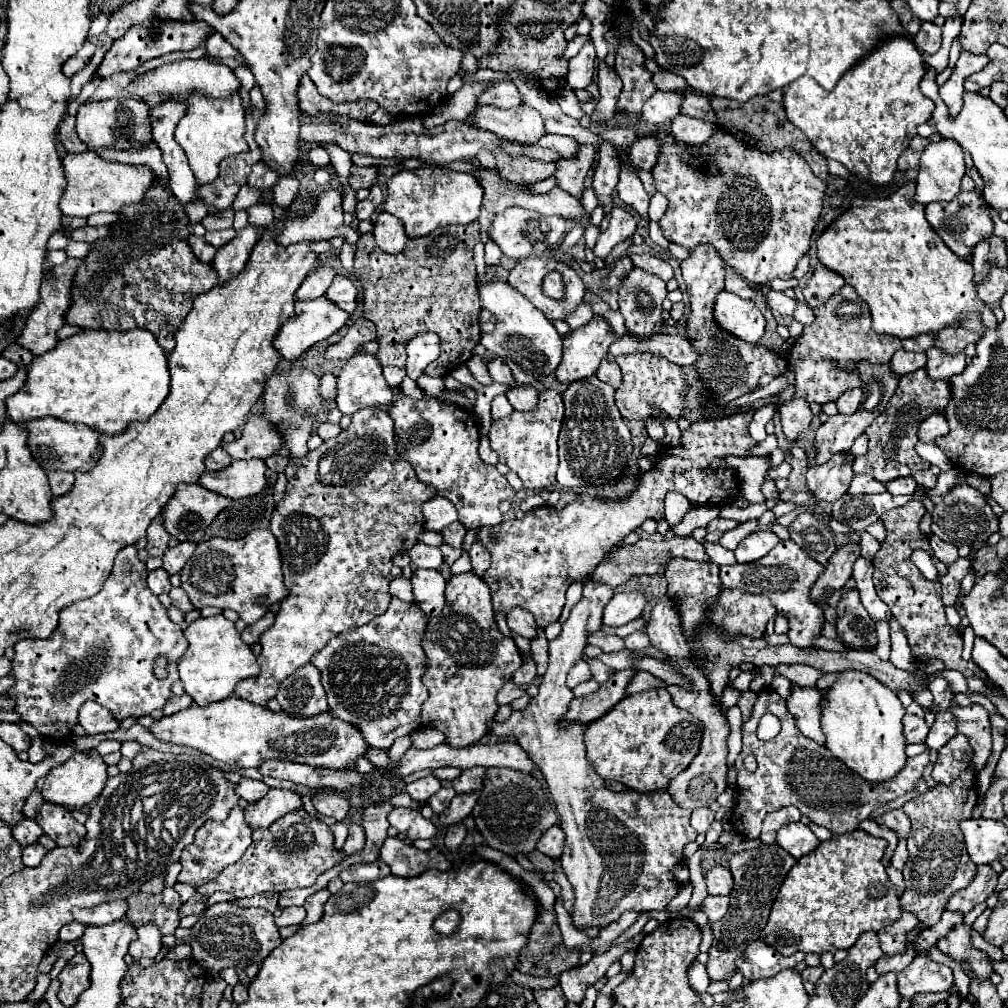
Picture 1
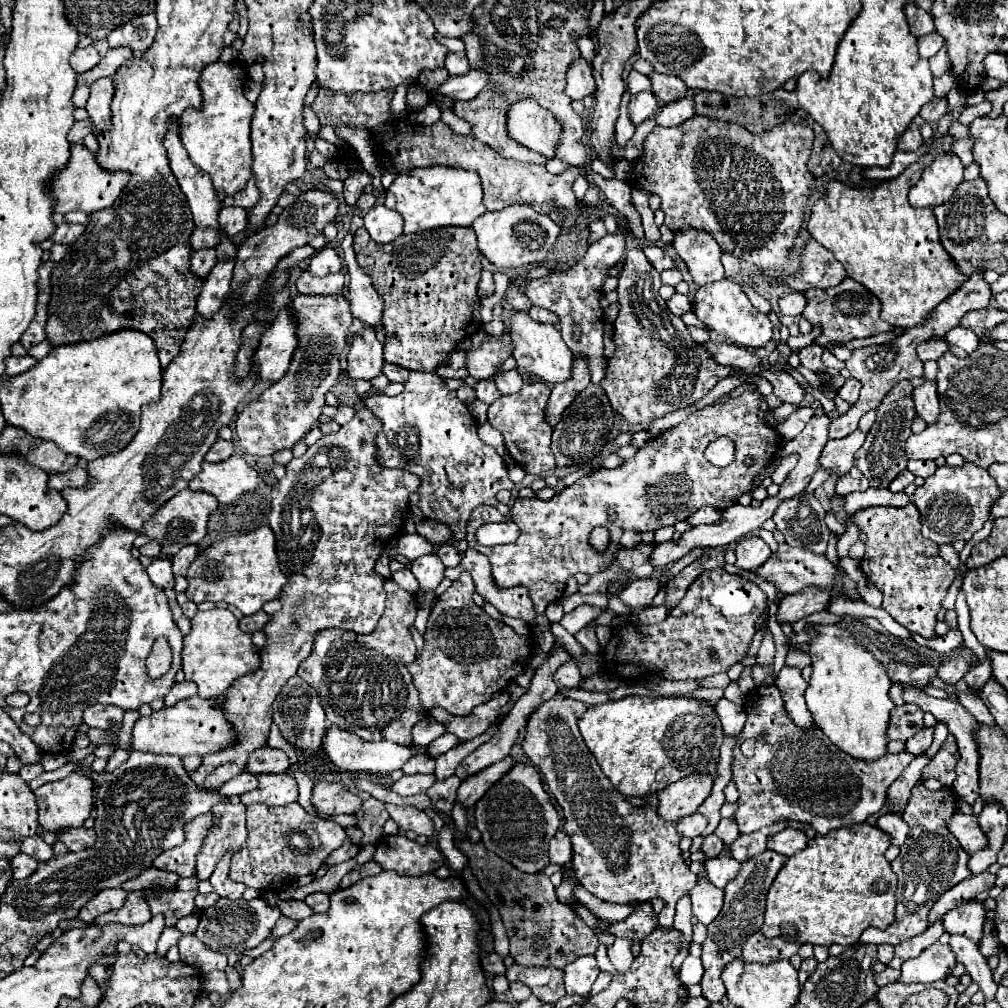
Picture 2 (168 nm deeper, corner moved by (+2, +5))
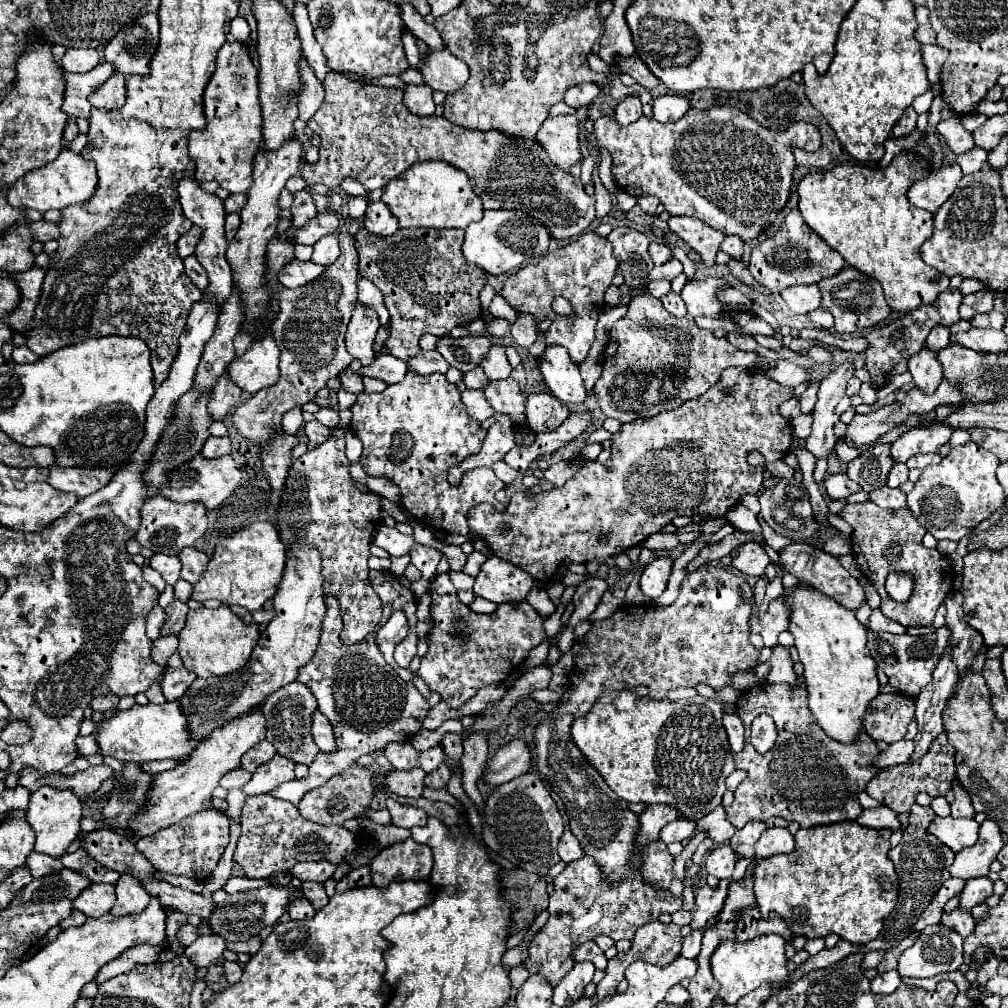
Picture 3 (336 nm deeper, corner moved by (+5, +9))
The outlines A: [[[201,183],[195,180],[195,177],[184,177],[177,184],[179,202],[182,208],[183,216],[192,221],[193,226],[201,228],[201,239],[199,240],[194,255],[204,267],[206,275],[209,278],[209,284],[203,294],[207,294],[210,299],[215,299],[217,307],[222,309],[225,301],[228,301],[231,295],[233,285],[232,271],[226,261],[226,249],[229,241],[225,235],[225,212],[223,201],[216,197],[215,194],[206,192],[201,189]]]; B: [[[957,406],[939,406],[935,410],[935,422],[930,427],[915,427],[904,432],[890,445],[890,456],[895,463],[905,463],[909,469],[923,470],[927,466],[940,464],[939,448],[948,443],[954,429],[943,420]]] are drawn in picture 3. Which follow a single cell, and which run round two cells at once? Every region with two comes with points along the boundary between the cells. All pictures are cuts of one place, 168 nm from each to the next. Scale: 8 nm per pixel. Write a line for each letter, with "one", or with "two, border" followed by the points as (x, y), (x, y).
A: one
B: two, border (938, 452), (920, 452), (912, 455), (905, 463)

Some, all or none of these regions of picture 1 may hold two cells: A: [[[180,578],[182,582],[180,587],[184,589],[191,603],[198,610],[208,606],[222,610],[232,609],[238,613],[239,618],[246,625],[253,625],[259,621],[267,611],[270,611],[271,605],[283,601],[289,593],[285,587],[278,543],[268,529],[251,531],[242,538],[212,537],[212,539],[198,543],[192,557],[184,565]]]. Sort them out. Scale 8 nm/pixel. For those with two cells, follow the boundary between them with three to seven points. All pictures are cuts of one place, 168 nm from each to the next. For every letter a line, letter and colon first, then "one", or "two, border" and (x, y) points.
A: one

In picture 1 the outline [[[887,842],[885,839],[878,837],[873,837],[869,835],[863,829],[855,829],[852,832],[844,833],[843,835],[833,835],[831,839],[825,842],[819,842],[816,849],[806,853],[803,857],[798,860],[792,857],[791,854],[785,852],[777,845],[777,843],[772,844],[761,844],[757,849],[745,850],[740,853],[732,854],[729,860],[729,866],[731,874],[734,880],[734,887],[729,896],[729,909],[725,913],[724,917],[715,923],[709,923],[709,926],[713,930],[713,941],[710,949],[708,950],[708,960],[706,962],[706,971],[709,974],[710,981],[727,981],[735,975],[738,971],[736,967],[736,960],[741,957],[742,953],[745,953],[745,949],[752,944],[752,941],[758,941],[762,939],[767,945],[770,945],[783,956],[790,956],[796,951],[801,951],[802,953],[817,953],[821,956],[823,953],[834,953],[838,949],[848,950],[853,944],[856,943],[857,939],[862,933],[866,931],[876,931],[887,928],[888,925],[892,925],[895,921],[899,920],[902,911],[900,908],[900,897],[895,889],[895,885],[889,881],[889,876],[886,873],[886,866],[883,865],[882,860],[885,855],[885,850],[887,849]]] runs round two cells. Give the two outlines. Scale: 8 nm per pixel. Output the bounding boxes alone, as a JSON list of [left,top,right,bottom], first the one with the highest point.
[[762,829,902,956],[706,844,797,981]]

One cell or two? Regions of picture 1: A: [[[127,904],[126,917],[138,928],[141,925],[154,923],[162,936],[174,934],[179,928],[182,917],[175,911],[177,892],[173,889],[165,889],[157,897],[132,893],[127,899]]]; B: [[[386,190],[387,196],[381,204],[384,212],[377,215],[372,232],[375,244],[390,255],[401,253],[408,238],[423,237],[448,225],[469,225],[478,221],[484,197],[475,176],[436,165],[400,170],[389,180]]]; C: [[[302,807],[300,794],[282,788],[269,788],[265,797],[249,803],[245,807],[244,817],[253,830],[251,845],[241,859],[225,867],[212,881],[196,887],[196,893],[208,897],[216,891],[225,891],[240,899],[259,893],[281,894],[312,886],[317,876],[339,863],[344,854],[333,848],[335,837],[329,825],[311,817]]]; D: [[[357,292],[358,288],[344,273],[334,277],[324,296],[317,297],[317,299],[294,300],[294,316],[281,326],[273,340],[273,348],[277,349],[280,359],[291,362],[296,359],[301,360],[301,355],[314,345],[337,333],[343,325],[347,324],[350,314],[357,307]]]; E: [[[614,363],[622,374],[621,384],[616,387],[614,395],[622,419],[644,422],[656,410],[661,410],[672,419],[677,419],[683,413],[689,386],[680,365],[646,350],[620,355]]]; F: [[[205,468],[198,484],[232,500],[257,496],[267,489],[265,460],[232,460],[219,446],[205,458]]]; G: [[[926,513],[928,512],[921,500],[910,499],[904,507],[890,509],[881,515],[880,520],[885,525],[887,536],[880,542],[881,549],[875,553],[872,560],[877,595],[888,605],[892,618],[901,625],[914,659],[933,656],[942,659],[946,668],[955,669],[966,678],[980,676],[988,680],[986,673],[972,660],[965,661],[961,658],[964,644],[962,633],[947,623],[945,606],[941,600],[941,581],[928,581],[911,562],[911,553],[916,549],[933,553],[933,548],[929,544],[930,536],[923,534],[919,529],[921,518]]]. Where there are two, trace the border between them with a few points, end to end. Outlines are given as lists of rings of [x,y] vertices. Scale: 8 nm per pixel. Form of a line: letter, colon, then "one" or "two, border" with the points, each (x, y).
A: one
B: two, border (384, 212), (389, 212), (400, 220), (408, 237)
C: two, border (302, 809), (288, 812), (270, 824), (253, 830)
D: two, border (323, 296), (336, 306), (349, 314)
E: one
F: two, border (232, 460), (224, 468), (206, 472)
G: one

